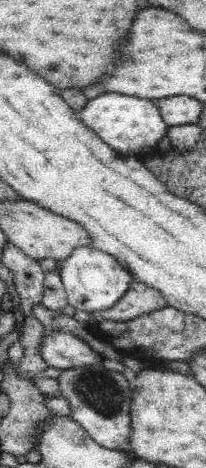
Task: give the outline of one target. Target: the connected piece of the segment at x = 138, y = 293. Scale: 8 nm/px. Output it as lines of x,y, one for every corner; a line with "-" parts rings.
133,280
128,292
116,304
113,304
112,308
94,311
92,316
93,322
97,323
102,322
102,320
128,322
128,320
132,320
141,314
166,307
166,299
160,295
160,292

